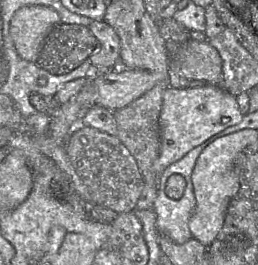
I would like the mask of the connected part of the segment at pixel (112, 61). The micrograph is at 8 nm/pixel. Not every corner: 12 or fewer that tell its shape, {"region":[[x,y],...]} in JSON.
{"region":[[104,21],[88,26],[97,40],[94,72],[119,66],[120,39]]}

